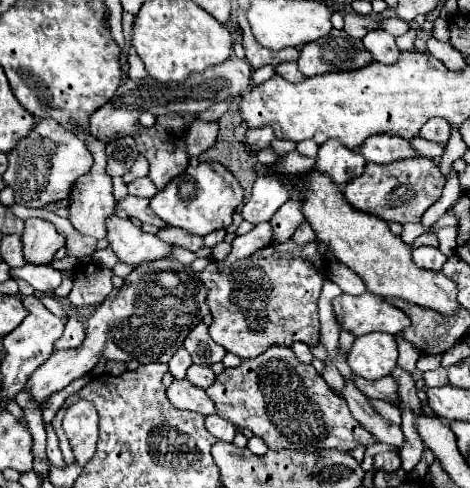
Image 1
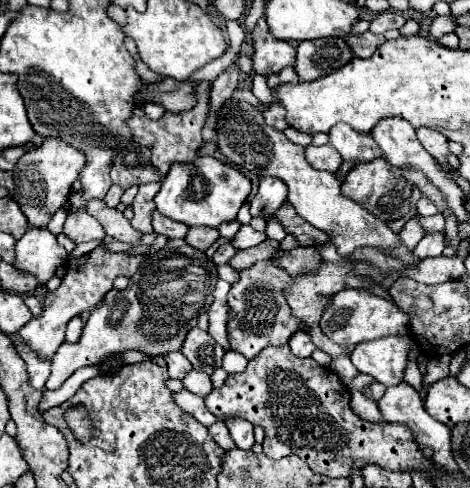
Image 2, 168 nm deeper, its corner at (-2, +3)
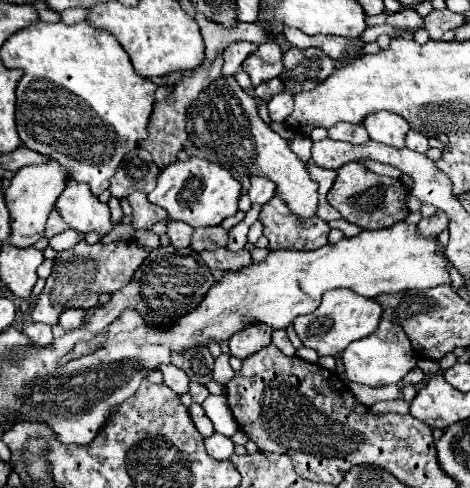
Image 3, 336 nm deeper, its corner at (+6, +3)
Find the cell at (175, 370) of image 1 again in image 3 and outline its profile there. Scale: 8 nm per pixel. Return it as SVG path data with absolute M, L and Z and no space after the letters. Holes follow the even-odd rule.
M160 364L160 372L164 374L164 384L172 388L176 394L188 392L188 376L182 368L176 368L174 364Z

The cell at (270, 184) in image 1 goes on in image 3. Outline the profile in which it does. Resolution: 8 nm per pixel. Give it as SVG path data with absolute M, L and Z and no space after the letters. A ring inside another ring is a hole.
M250 176L252 188L248 192L250 200L254 204L266 204L274 194L276 194L276 186L270 178L260 178L260 176Z

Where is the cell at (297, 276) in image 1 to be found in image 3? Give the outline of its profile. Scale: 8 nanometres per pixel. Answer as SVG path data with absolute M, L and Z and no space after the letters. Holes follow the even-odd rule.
M250 322L244 326L244 330L236 332L230 338L230 354L244 360L250 354L258 352L260 348L268 346L272 342L272 330L266 324Z

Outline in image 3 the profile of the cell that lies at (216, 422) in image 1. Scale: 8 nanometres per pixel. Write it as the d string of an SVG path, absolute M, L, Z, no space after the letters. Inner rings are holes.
M212 434L208 438L204 438L204 446L208 450L208 454L216 460L228 460L234 452L234 442L222 434Z

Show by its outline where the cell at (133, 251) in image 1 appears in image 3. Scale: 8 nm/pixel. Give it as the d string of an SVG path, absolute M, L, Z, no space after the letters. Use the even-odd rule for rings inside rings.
M66 180L66 190L56 200L56 208L70 228L78 232L98 232L100 236L110 234L114 222L110 220L108 204L102 204L88 188L88 184L76 184Z

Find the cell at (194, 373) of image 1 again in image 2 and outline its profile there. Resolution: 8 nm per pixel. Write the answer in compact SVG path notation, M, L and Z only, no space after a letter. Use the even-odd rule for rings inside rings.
M190 372L184 380L184 386L188 392L196 394L196 396L206 396L210 390L212 390L212 382L210 382L210 376L204 376L204 372Z

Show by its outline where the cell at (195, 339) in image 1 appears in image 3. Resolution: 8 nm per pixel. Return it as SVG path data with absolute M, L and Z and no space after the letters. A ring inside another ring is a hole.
M208 346L188 348L188 352L172 352L172 364L182 368L188 374L188 378L194 382L208 384L212 380L214 358Z

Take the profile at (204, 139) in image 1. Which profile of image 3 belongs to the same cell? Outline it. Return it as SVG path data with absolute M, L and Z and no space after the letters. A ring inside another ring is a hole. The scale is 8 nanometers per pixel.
M236 42L232 46L228 46L224 50L224 66L222 66L222 76L232 76L238 72L240 64L244 62L244 58L248 58L248 54L252 54L256 50L256 44L250 42Z

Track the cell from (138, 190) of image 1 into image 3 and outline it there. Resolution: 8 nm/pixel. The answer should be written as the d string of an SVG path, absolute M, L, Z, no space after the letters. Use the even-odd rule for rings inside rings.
M140 190L132 192L126 200L132 206L132 228L134 230L150 230L156 222L162 222L168 218L168 214L160 206L148 202L146 194Z

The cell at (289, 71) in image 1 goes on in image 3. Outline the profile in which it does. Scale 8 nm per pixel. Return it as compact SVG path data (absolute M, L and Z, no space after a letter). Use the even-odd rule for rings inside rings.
M280 78L266 80L264 84L258 84L258 86L254 88L254 94L256 94L260 100L266 100L266 102L268 102L272 96L280 94L280 92L284 92L284 82L282 82Z

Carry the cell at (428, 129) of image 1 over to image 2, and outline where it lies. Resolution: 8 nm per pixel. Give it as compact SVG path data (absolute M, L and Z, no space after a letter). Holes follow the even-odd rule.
M418 128L416 132L418 132L418 140L430 152L430 156L436 158L438 162L446 164L446 154L450 152L448 150L448 140L440 132L430 130L430 128Z

